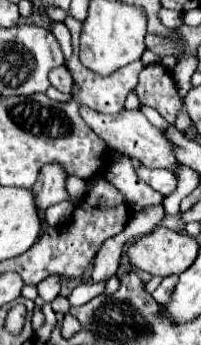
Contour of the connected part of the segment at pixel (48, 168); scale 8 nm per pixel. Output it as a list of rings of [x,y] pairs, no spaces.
[[[52,163],[52,165],[44,165],[38,181],[32,187],[34,193],[34,201],[38,207],[38,213],[44,217],[44,211],[60,201],[72,201],[74,205],[82,199],[70,199],[70,195],[66,193],[66,173],[60,165]]]

